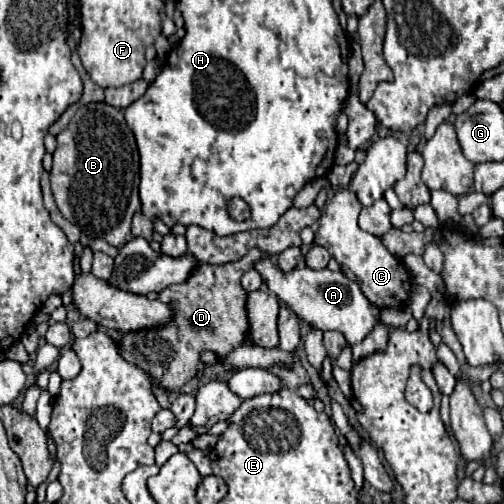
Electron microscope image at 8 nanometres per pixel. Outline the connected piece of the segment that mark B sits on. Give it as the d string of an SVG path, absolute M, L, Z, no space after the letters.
M106 102L82 106L70 120L68 128L58 134L58 148L54 152L54 166L50 172L52 194L62 216L76 224L88 238L102 238L108 244L122 248L130 232L132 216L140 208L138 180L140 180L138 148L132 130L124 122L124 112Z

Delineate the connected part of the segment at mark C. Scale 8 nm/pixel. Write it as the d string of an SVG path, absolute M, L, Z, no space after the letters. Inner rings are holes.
M336 190L334 196L328 198L320 220L312 226L314 230L314 244L328 248L334 260L340 264L344 276L358 282L364 296L378 304L380 308L398 308L408 304L408 296L412 290L412 282L408 270L404 268L402 260L392 256L386 246L380 242L378 236L372 236L358 226L358 214L362 204L358 202L352 190Z

